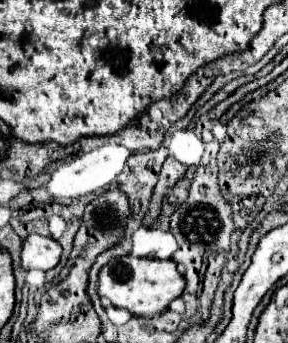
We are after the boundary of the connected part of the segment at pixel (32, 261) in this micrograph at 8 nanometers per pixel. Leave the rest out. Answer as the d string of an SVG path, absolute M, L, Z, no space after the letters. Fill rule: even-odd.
M32 234L24 240L22 246L22 268L24 270L52 270L60 264L62 246L56 240L50 240L48 236Z

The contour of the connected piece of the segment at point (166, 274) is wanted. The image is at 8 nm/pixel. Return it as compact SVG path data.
M122 256L112 258L98 276L98 294L106 298L112 306L130 310L134 316L156 316L168 310L170 302L180 298L186 290L186 280L178 272L176 262L156 260L156 258L134 258Z

